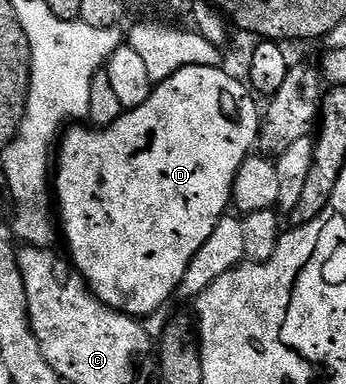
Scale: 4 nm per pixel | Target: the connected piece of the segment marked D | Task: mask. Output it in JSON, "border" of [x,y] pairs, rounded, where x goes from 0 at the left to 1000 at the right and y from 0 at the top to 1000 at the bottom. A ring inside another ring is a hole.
{"border":[[[540,172],[451,221],[425,266],[413,266],[413,276],[353,289],[350,305],[321,328],[306,333],[211,328],[173,357],[171,414],[159,427],[159,521],[171,534],[182,635],[188,625],[191,641],[199,643],[197,674],[234,711],[234,721],[257,737],[257,753],[301,792],[338,805],[341,813],[361,813],[387,828],[422,828],[419,823],[436,820],[439,813],[460,810],[488,779],[503,779],[558,667],[607,620],[624,583],[665,549],[679,453],[691,432],[702,432],[708,409],[734,393],[749,365],[749,271],[743,281],[746,263],[734,242],[699,211],[697,221],[679,201],[659,198],[650,185],[647,174]]]}

